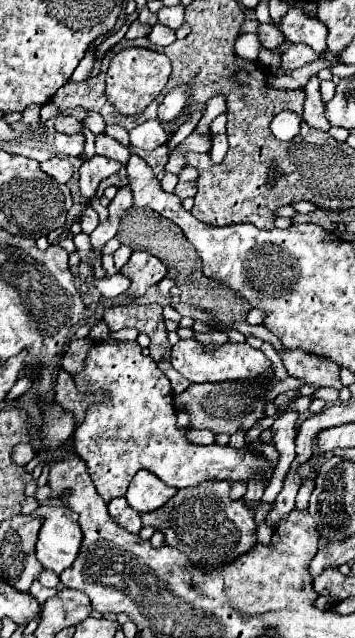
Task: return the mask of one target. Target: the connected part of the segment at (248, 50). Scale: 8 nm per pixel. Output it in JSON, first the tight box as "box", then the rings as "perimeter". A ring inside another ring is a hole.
{"box":[234,33,261,61],"perimeter":[[[256,33],[239,36],[234,45],[236,54],[250,61],[256,61],[258,59],[260,47],[261,45]]]}

